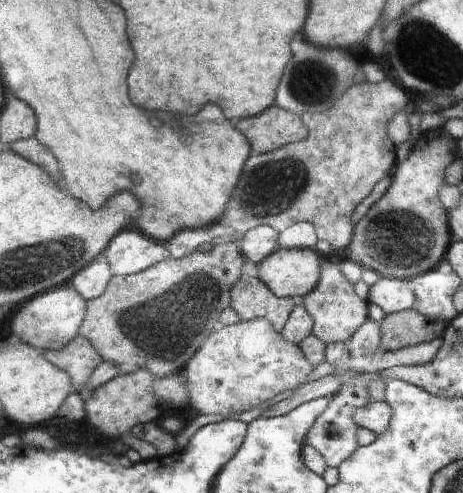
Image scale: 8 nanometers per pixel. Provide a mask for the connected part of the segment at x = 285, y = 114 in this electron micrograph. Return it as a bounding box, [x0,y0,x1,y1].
[238,105,308,152]

